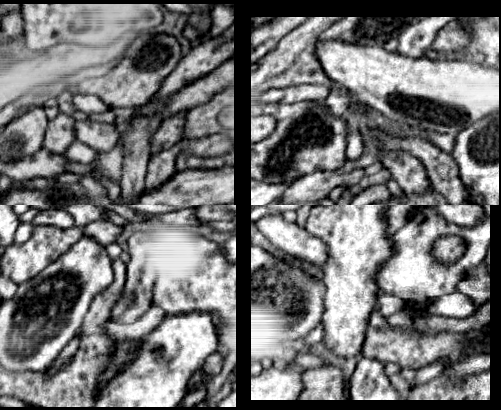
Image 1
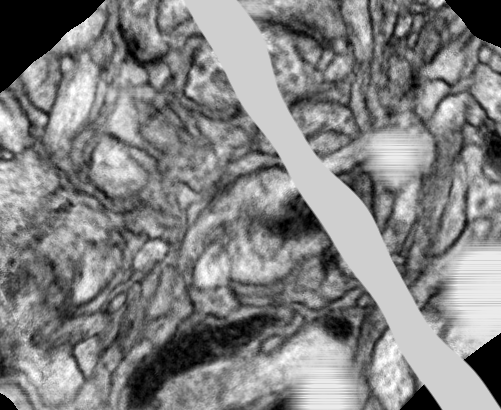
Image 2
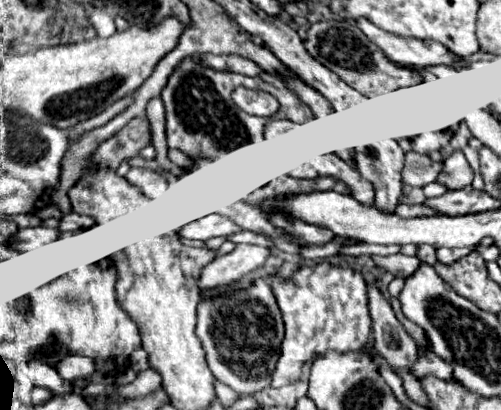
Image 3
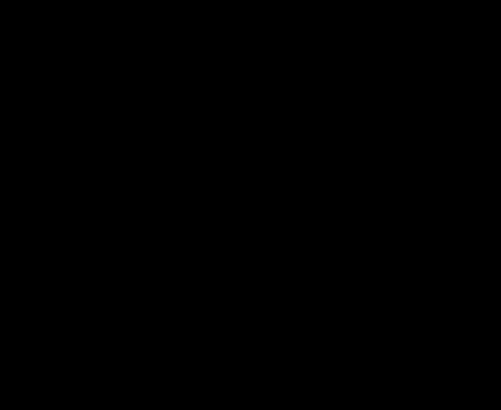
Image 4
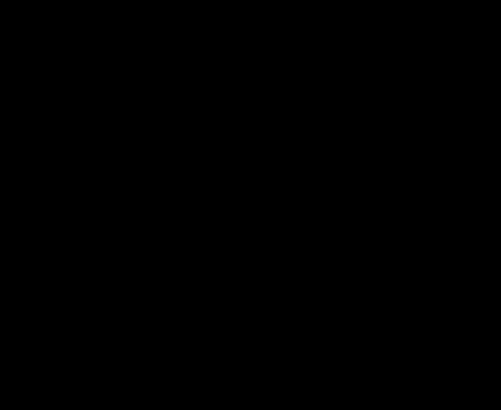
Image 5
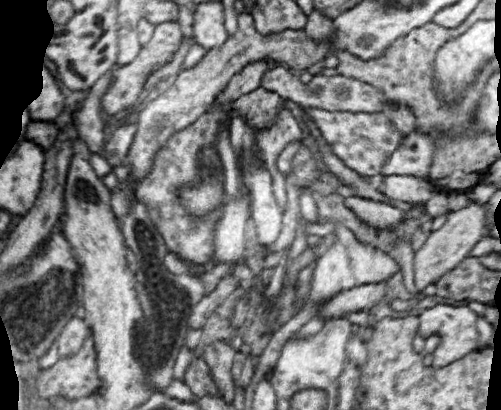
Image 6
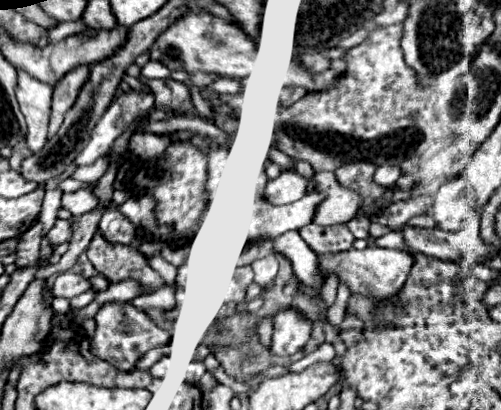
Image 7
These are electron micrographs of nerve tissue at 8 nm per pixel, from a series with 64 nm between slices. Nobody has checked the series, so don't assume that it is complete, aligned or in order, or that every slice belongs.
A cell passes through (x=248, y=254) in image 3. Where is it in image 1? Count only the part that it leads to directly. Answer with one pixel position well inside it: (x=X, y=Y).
(x=289, y=238)

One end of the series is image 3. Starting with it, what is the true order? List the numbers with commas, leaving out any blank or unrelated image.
3, 1, 6, 2, 7

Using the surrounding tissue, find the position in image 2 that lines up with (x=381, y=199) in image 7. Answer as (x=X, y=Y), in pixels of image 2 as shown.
(x=125, y=334)

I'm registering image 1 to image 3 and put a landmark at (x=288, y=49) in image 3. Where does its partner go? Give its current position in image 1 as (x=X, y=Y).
(x=200, y=62)

